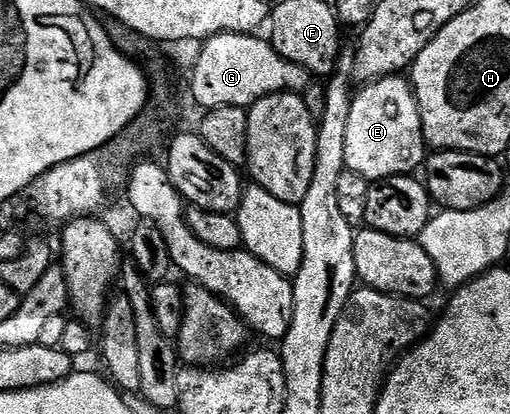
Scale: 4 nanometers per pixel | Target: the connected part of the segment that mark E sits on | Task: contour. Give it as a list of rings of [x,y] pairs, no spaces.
[[[402,76],[376,78],[365,83],[355,93],[352,113],[348,116],[348,133],[344,139],[344,160],[346,168],[352,172],[360,172],[360,176],[377,180],[391,178],[401,174],[413,175],[414,169],[421,167],[428,157],[426,138],[422,135],[420,108],[414,95],[414,88]]]

